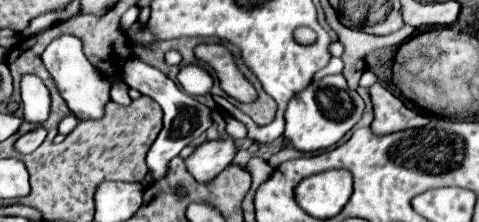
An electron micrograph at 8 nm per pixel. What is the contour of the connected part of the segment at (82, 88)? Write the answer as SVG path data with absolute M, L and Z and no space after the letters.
M63 34L61 38L57 36L43 52L43 64L55 78L61 96L67 100L69 109L79 120L97 120L103 116L103 106L110 101L109 91L111 84L109 80L87 60L83 52L81 38L77 36Z

